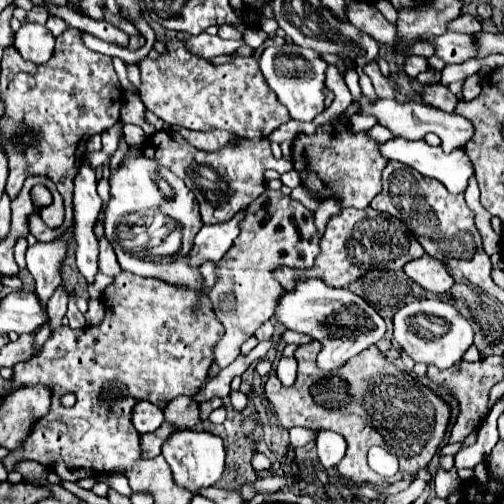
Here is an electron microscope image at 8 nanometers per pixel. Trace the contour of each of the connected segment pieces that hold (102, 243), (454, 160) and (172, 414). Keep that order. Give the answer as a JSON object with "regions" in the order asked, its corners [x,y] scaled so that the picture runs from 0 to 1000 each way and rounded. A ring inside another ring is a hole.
{"regions":[[[[202,470],[194,478],[194,490],[198,490],[198,542],[210,542],[210,546],[230,550],[242,534],[238,534],[234,518],[230,518],[230,506],[226,506],[222,486],[214,482],[210,470]]],[[[778,276],[778,280],[766,280],[754,288],[754,300],[778,315],[778,319],[794,319],[817,335],[825,335],[829,343],[837,343],[841,351],[857,351],[857,355],[869,355],[893,383],[921,383],[925,371],[929,371],[929,359],[933,351],[940,351],[940,327],[933,319],[933,312],[917,300],[917,296],[905,296],[897,304],[881,304],[877,292],[857,292],[849,288],[841,276],[829,276],[829,280],[810,280],[810,276]]],[[[349,788],[325,812],[329,835],[349,839],[353,851],[381,851],[393,839],[393,804],[381,788]]]]}

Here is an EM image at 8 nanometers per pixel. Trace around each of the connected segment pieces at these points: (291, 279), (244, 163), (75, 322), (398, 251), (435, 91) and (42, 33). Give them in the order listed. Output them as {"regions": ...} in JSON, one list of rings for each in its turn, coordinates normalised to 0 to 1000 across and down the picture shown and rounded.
{"regions":[[[[562,528],[542,542],[548,556],[567,575],[579,575],[585,567],[585,546],[577,546],[577,532]]],[[[313,260],[286,284],[286,308],[325,323],[341,335],[357,355],[369,359],[377,379],[389,387],[397,403],[397,427],[405,446],[444,442],[460,435],[472,419],[488,415],[528,371],[524,339],[544,335],[552,343],[579,339],[579,323],[571,315],[548,315],[540,308],[532,276],[472,276],[468,288],[440,292],[433,300],[397,300],[365,280],[349,260]]],[[[139,581],[139,597],[135,597],[135,621],[131,621],[131,629],[135,629],[135,637],[139,637],[139,653],[167,653],[171,649],[171,637],[167,637],[167,625],[159,621],[159,617],[151,617],[151,605],[143,601],[143,585],[147,581]]],[[[726,411],[718,419],[683,415],[675,427],[659,431],[647,446],[635,494],[639,498],[627,510],[623,530],[599,538],[595,548],[639,554],[643,562],[651,562],[651,569],[687,569],[690,562],[722,546],[722,538],[766,530],[774,518],[794,522],[794,514],[806,526],[810,518],[841,506],[837,486],[825,478],[817,458],[802,450],[802,442],[794,442],[786,431],[770,423],[742,419],[738,411]]],[[[873,165],[845,173],[845,181],[833,192],[837,192],[837,204],[849,204],[849,208],[857,208],[865,216],[881,216],[881,220],[901,220],[901,212],[909,204],[909,196],[893,185],[893,177]]],[[[48,46],[28,69],[28,93],[63,125],[91,125],[107,101],[107,69],[79,46]]]]}

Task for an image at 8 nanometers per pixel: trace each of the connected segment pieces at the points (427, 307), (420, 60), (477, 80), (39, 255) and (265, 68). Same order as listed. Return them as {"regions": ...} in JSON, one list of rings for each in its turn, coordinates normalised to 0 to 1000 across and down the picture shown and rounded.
{"regions":[[[[829,593],[802,605],[782,625],[782,673],[825,720],[861,720],[869,732],[889,732],[909,720],[937,685],[940,657],[937,645],[893,601],[873,593]]],[[[813,109],[810,125],[802,129],[802,141],[810,141],[813,153],[825,153],[829,145],[849,137],[849,117],[845,113],[829,113],[829,109]]],[[[937,149],[937,153],[929,153],[929,157],[921,161],[917,188],[921,188],[925,200],[937,200],[937,196],[944,196],[944,192],[952,188],[952,177],[956,177],[952,165],[956,165],[956,153],[952,153],[952,149]]],[[[95,478],[95,482],[67,482],[52,498],[56,538],[71,558],[71,581],[87,601],[103,589],[107,573],[123,562],[123,526],[131,514],[135,478]]],[[[575,85],[560,93],[524,93],[516,109],[516,141],[532,173],[548,185],[552,200],[575,220],[575,228],[595,240],[619,240],[627,228],[643,220],[647,137],[651,125],[635,113],[631,101],[603,97]]]]}

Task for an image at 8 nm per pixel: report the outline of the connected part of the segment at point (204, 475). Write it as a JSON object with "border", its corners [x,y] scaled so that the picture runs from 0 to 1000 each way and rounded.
{"border":[[[349,855],[341,859],[325,883],[321,883],[321,907],[329,911],[329,919],[341,931],[345,954],[357,966],[373,966],[377,974],[401,970],[401,966],[417,966],[429,954],[437,954],[440,938],[444,938],[444,915],[448,915],[448,891],[444,879],[433,863],[425,859],[409,859],[409,855]]]}

